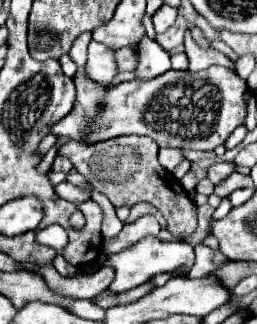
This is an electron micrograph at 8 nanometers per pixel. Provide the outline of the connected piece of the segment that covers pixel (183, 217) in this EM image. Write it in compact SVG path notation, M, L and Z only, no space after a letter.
M126 135L96 145L66 141L58 149L58 155L68 157L74 169L84 175L98 191L102 191L114 207L132 207L134 203L148 201L164 215L164 219L168 221L168 231L176 239L186 239L196 231L198 207L192 203L190 195L182 189L182 185L174 179L174 175L158 165L158 149L160 147L150 137Z

